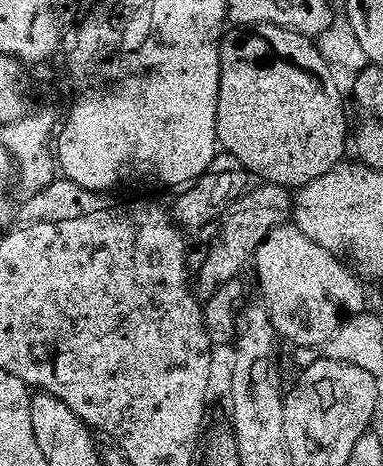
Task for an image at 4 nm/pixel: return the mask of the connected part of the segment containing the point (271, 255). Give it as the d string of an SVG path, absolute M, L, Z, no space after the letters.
M290 221L272 229L272 233L262 239L252 260L252 271L258 274L258 287L262 290L260 299L270 311L274 333L279 340L287 339L288 342L295 343L293 346L298 349L320 349L328 337L332 337L332 333L344 325L344 321L367 310L366 283L349 267L350 272L338 258L335 252L312 241Z

